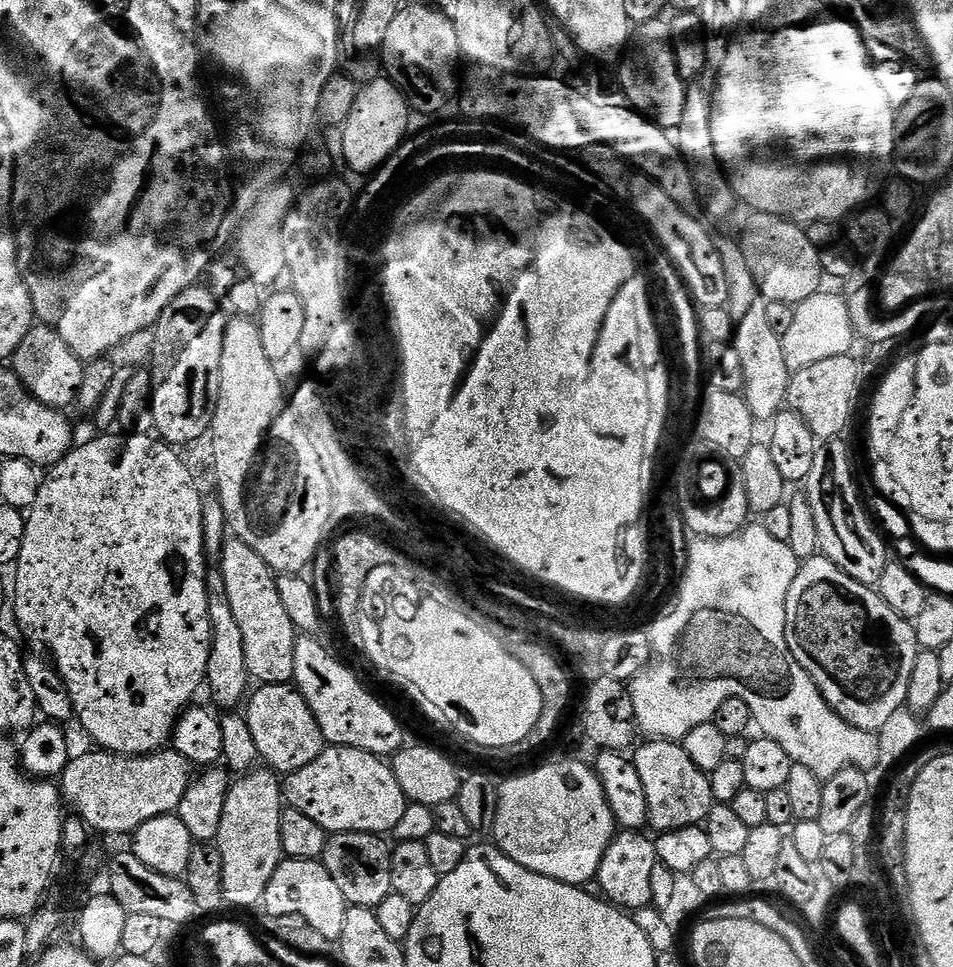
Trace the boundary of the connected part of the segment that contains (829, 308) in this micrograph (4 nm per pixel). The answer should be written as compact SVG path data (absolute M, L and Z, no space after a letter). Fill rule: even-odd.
M822 290L804 299L796 307L793 325L781 337L786 368L790 374L823 359L836 358L849 355L854 349L856 335L849 314L847 299L841 294L834 294Z

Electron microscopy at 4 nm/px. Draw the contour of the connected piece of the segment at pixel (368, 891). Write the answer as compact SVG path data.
M334 832L329 835L322 863L330 878L342 890L342 898L353 908L375 909L392 893L390 862L392 848L375 832Z

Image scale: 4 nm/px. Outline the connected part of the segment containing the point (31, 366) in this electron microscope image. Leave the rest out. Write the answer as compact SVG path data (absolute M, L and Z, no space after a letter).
M42 323L33 326L26 338L22 338L22 346L18 346L10 361L12 371L37 402L61 410L68 410L71 404L77 403L84 377L84 366L85 361L78 359L74 350L66 346L62 334Z

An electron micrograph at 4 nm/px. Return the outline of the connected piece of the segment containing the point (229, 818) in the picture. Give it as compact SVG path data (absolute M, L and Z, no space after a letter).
M257 767L231 781L226 794L226 806L222 806L222 822L218 826L218 834L214 841L216 849L222 854L222 886L225 905L233 904L236 908L252 908L263 901L266 886L270 886L270 878L274 878L274 870L278 870L281 860L285 859L280 833L280 819L285 807L281 777L267 767Z

